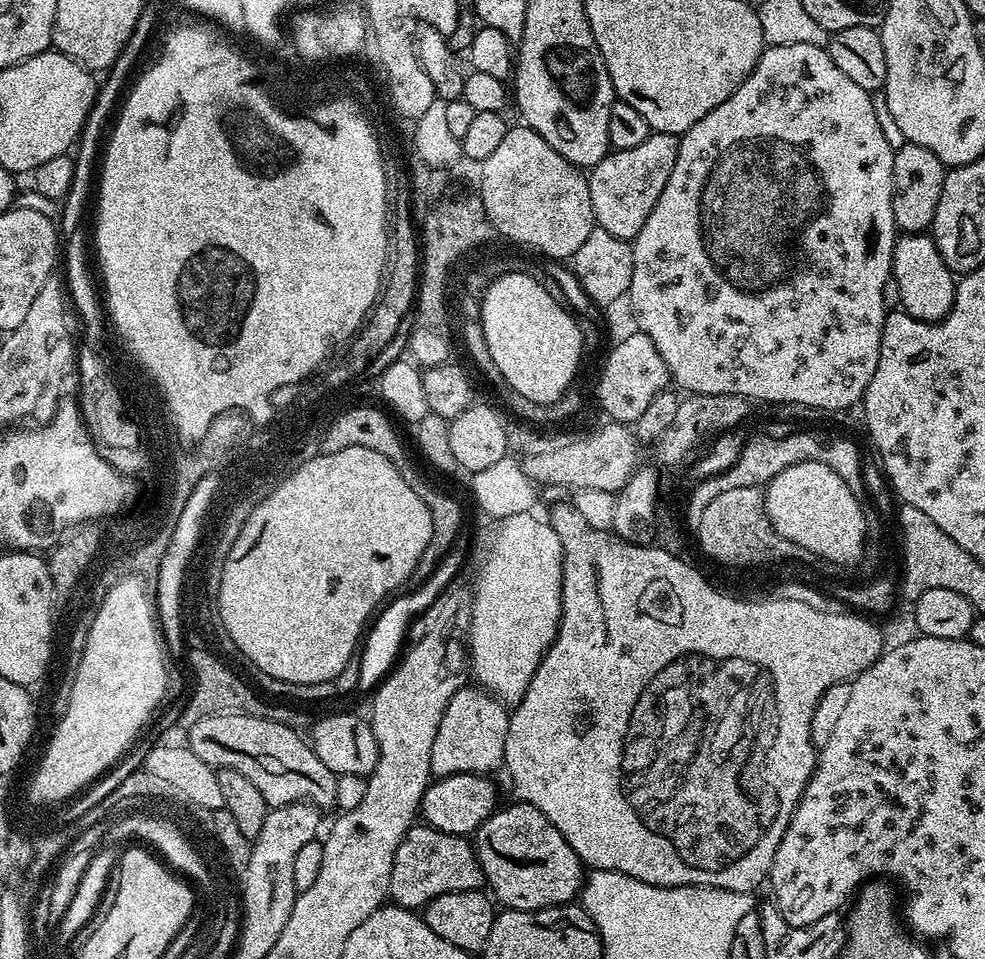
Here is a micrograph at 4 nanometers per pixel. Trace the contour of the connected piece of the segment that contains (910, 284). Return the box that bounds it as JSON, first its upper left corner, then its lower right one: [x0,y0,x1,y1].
[892,234,957,320]

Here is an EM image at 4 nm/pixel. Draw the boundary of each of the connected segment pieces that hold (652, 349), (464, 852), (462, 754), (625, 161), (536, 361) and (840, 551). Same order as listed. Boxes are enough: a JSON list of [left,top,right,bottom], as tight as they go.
[[596,331,669,426],[388,822,484,910],[430,686,509,777],[587,132,680,241],[480,273,585,404],[763,461,867,566]]

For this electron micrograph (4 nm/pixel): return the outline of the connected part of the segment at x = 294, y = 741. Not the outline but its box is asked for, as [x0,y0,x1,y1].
[187,716,336,810]

